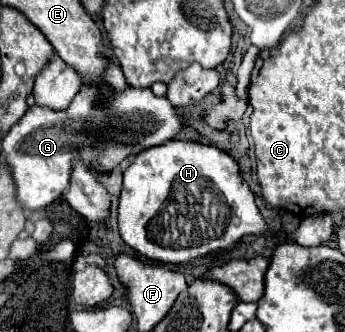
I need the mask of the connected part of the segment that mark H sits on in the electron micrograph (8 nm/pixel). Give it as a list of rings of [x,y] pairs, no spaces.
[[[172,139],[140,151],[124,171],[124,187],[118,203],[118,227],[122,239],[142,257],[160,263],[186,263],[212,251],[234,247],[244,235],[264,235],[270,225],[256,207],[254,193],[240,177],[238,163],[214,145]]]

